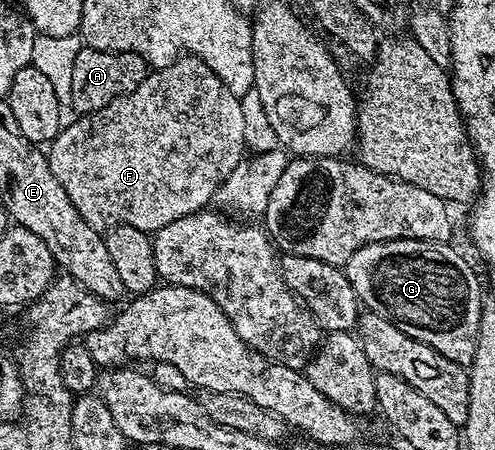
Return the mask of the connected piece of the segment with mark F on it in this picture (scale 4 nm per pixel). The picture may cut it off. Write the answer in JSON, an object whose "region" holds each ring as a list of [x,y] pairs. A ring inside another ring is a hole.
{"region":[[[194,56],[179,58],[173,64],[169,64],[160,70],[152,69],[144,82],[135,91],[113,100],[111,104],[101,108],[95,114],[79,116],[74,120],[76,122],[68,121],[60,129],[58,136],[49,143],[46,156],[53,176],[57,176],[57,184],[61,184],[61,188],[65,188],[65,196],[69,196],[73,208],[77,208],[79,215],[94,230],[100,232],[106,231],[113,226],[132,226],[133,228],[154,232],[165,228],[165,224],[173,224],[173,220],[181,220],[190,214],[199,213],[212,201],[219,186],[229,176],[233,168],[237,167],[238,162],[245,157],[244,117],[241,116],[239,97],[200,58]]]}

